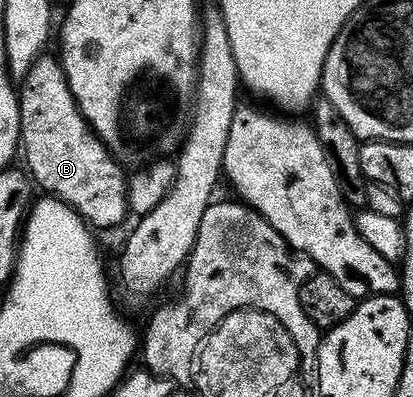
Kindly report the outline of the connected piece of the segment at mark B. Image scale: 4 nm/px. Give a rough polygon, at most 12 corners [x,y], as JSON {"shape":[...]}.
{"shape":[[61,60],[17,95],[33,184],[95,230],[128,217],[127,174],[84,119]]}

